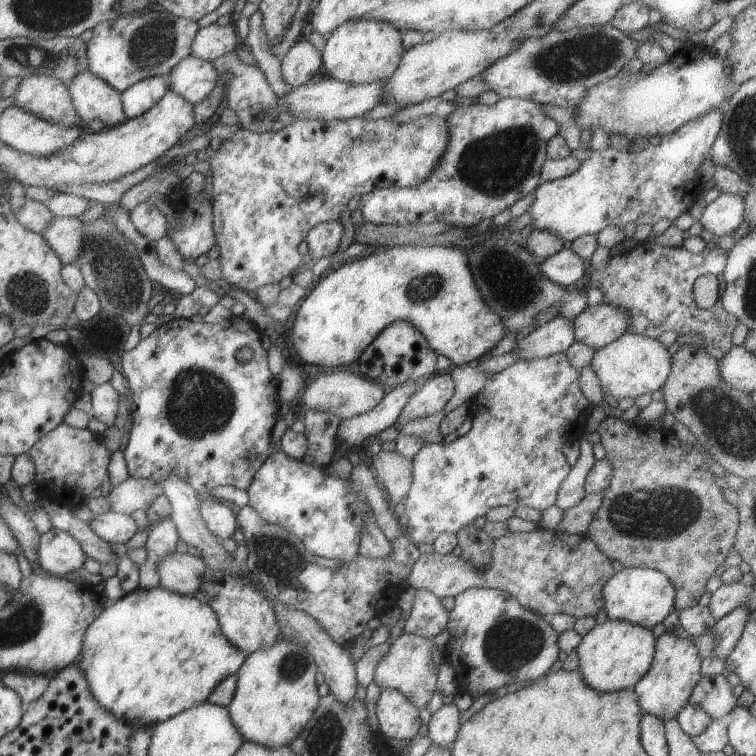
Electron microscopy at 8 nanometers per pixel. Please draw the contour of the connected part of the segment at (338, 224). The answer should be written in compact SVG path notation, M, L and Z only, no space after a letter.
M340 218L336 222L317 224L312 230L309 230L308 236L305 238L309 246L309 254L314 259L332 256L343 235L344 226Z

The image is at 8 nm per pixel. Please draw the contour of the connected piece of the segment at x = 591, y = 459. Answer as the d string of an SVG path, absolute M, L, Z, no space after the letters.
M583 436L579 443L581 448L580 456L576 464L570 469L568 476L564 479L558 491L555 505L563 511L576 506L587 495L585 480L590 468L596 462L594 452L592 452L594 444L588 441L588 437Z

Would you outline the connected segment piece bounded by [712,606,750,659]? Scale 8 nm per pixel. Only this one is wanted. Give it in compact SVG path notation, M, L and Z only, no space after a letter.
M738 606L722 618L717 620L714 625L714 638L716 638L716 648L714 656L727 659L732 649L736 646L738 640L744 632L746 622L750 618L750 608L748 606Z

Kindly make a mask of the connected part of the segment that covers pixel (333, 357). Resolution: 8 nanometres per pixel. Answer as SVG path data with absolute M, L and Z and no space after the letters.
M395 246L358 256L324 276L296 312L293 343L300 358L312 364L312 368L340 368L358 362L368 345L392 322L412 324L426 337L431 350L450 358L453 366L479 363L507 336L506 324L484 304L478 292L464 250L447 246Z

